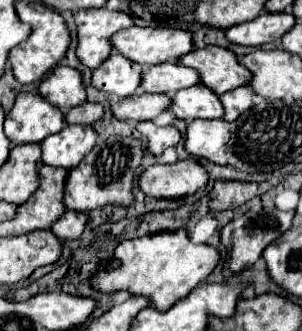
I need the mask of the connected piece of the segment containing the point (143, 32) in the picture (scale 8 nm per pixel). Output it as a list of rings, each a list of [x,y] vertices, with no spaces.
[[[137,25],[115,33],[111,37],[111,43],[115,51],[137,61],[139,65],[159,65],[165,61],[177,61],[195,47],[191,29],[153,29]]]

